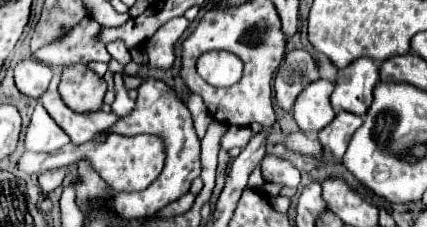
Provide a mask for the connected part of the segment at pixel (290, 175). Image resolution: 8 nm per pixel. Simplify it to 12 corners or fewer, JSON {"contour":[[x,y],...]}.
{"contour":[[266,156],[266,182],[298,186],[300,172],[282,158]]}

